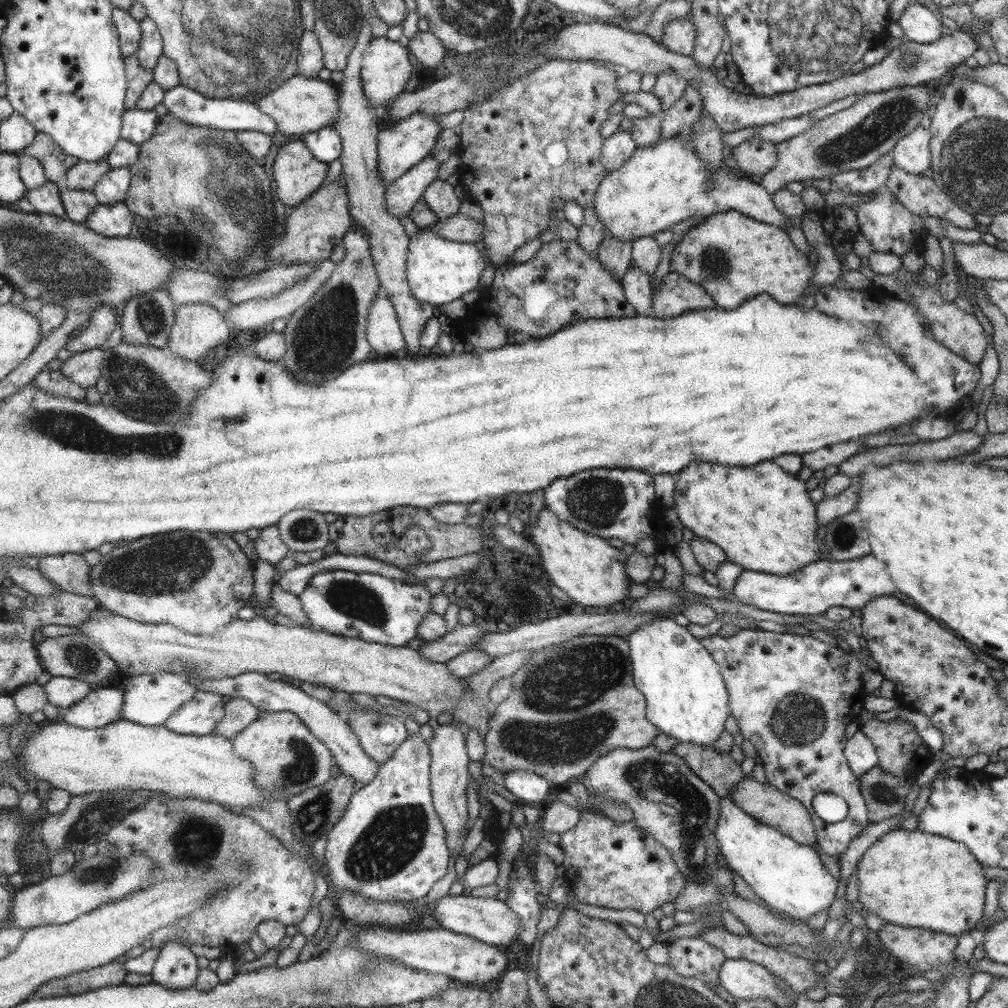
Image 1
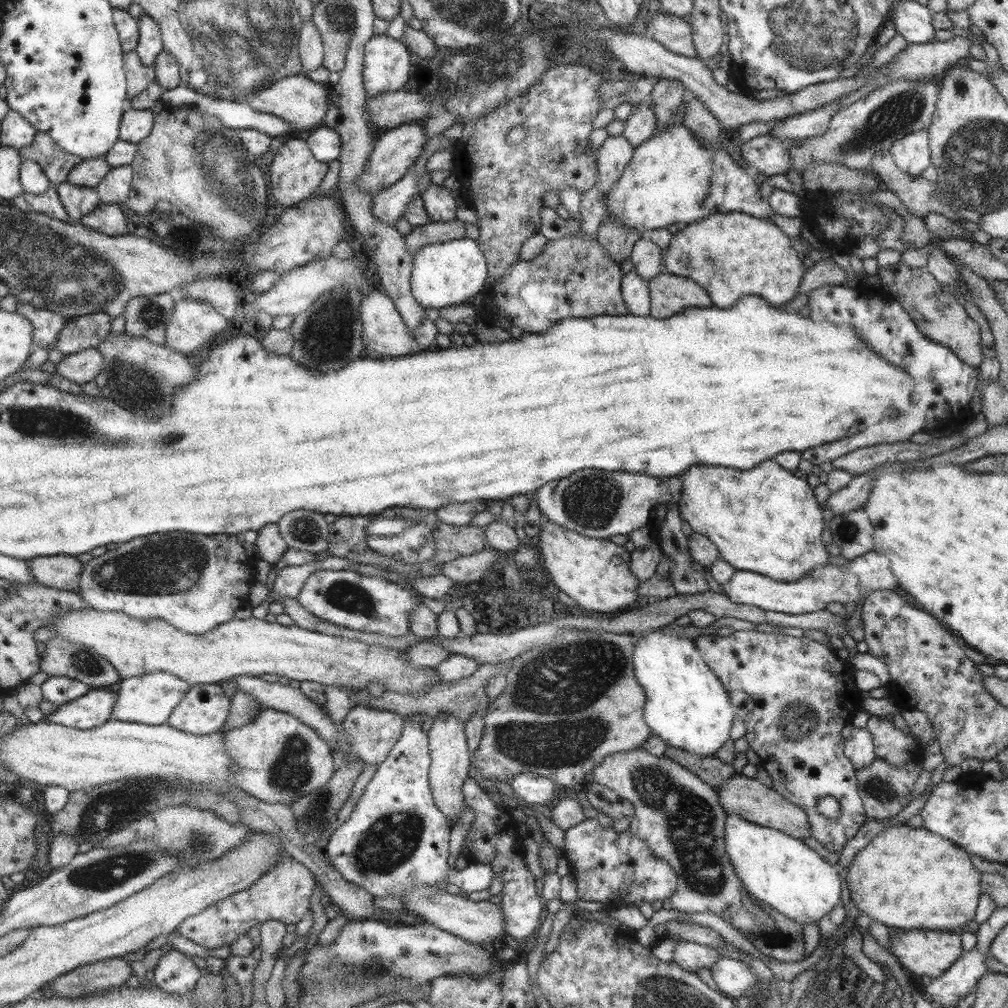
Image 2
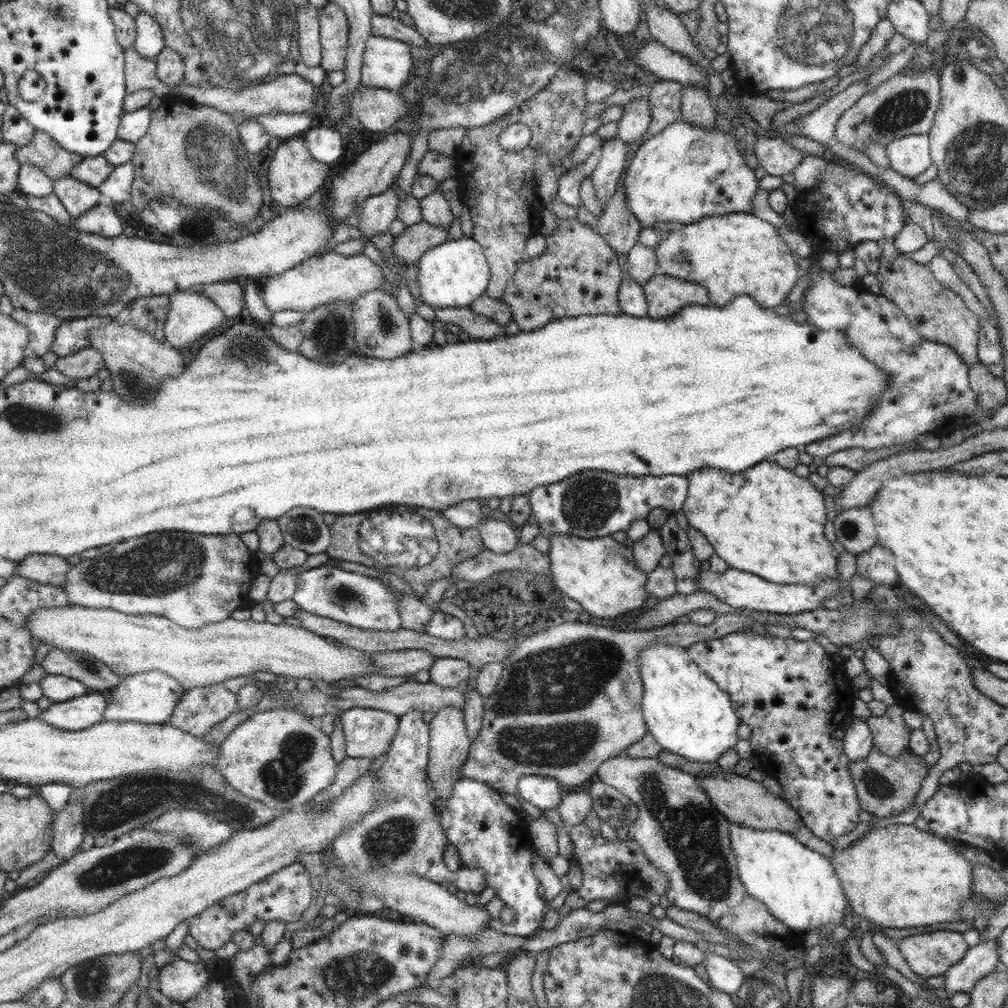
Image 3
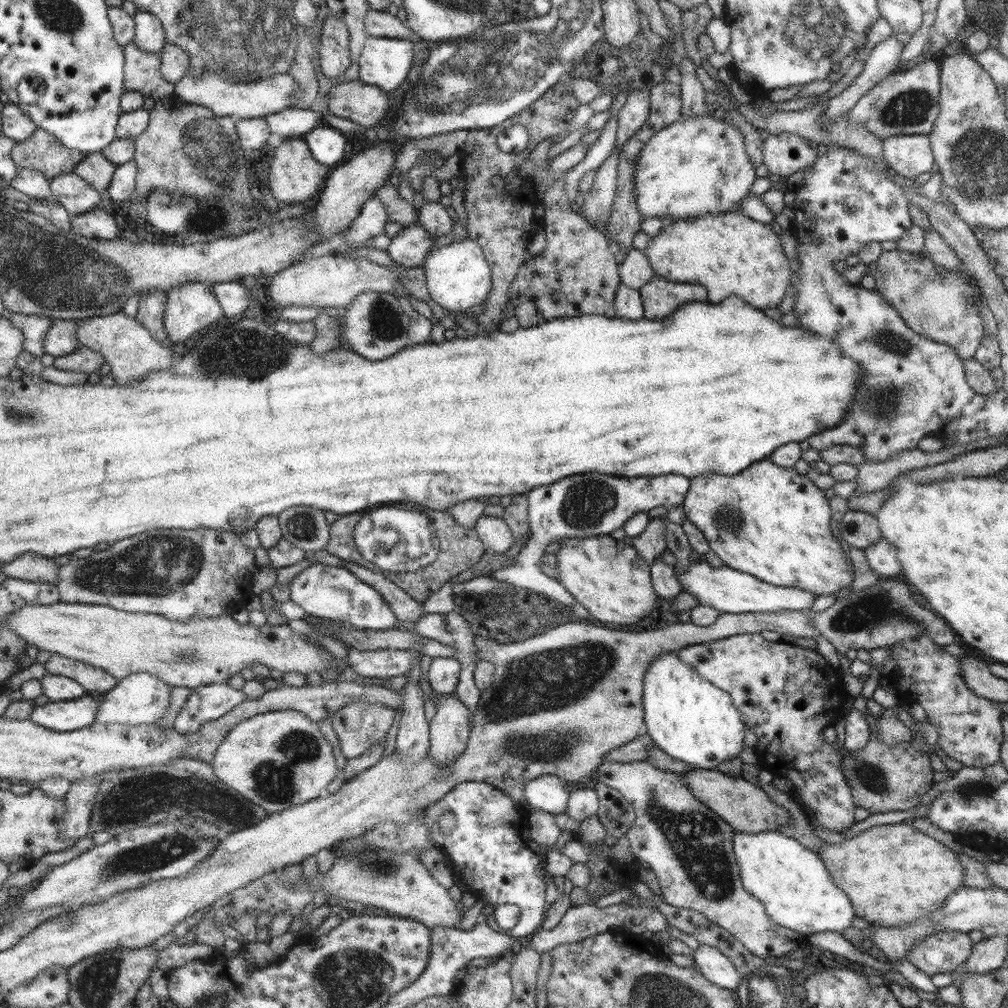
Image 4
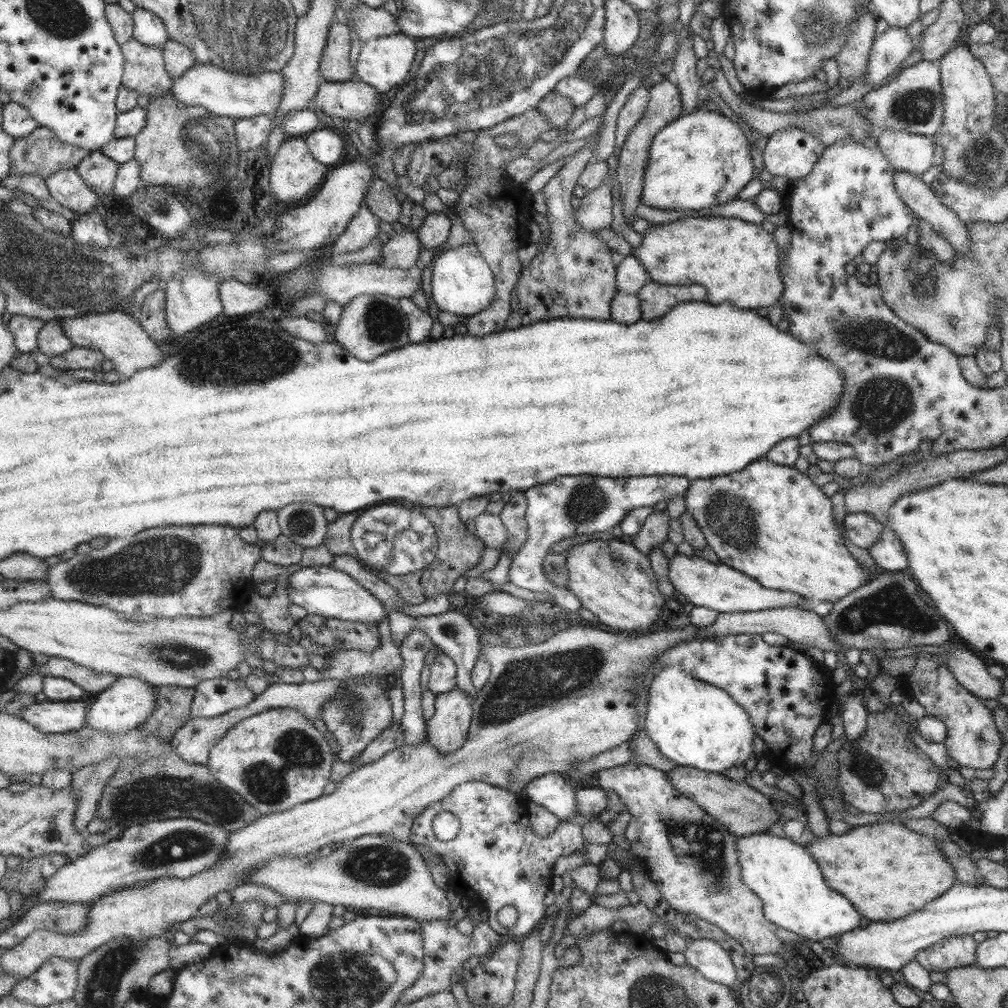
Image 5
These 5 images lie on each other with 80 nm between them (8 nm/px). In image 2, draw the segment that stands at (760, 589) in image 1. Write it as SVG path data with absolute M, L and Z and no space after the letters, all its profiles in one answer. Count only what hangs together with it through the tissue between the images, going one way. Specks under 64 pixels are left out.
M870 551L852 558L846 567L836 565L818 566L801 577L797 582L775 582L762 574L738 570L733 572L730 579L721 585L721 592L735 604L754 606L763 611L781 614L809 614L825 610L829 602L854 602L872 590L894 590L897 579L890 570L890 562L885 555Z

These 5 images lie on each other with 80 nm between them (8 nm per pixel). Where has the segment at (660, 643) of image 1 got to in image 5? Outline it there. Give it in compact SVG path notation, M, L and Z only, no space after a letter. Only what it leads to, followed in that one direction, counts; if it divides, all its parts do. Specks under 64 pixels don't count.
M662 666L662 669L651 681L647 690L646 735L653 741L657 751L663 757L677 764L678 767L695 768L703 772L721 774L729 768L743 766L751 758L754 739L754 725L750 722L750 715L739 706L725 691L709 683L687 675L678 667Z

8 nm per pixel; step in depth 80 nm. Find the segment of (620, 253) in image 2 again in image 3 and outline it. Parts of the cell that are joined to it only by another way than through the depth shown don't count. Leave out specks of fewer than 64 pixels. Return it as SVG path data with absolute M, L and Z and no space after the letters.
M621 181L612 198L598 215L597 225L593 228L602 235L615 255L627 254L637 244L637 234L642 230L642 226L633 218L633 214L627 212L629 208L623 192L623 181Z

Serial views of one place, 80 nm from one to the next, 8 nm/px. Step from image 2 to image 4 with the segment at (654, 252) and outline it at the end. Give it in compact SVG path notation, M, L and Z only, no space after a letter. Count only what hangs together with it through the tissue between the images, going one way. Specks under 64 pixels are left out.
M629 248L619 266L621 284L638 290L643 284L655 278L653 269L649 267L642 250Z

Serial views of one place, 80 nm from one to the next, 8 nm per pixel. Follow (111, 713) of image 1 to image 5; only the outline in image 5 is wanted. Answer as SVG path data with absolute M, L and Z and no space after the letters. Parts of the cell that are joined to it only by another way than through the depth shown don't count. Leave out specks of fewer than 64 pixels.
M79 702L33 703L21 709L23 720L37 726L45 734L65 734L85 727L90 704Z

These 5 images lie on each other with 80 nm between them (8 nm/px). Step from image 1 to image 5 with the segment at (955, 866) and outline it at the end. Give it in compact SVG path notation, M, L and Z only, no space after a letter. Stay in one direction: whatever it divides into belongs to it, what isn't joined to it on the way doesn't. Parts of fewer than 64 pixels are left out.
M880 822L851 827L841 835L828 833L821 838L811 839L805 849L821 867L826 885L839 894L851 898L857 911L868 922L897 921L915 911L921 910L929 902L942 897L955 883L954 870L944 859L943 853L926 835L921 835L899 823Z

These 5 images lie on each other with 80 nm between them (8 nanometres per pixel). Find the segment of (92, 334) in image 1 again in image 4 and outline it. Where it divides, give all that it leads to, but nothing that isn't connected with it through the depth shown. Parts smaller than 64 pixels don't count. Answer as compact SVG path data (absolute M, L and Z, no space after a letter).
M56 319L44 336L45 352L56 359L83 346L77 336L80 322Z

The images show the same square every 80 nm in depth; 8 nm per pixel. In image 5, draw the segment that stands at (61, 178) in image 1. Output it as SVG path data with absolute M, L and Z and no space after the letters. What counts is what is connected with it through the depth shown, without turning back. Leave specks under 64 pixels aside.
M40 126L33 134L27 136L27 138L16 140L14 149L11 150L12 166L9 177L17 178L25 175L38 175L47 180L64 168L76 169L91 154L91 150L85 150L79 148L79 146L69 146L53 130Z

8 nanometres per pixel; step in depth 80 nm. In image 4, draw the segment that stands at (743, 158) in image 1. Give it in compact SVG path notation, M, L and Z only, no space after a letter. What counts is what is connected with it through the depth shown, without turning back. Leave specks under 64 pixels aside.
M783 133L769 135L761 144L761 152L762 164L771 176L789 177L805 171L814 165L818 158L808 140Z

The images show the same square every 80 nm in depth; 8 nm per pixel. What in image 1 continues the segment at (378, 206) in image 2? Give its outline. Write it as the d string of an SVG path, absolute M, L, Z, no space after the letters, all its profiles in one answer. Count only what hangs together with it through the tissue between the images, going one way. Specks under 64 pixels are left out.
M429 154L398 180L386 185L386 208L395 218L407 215L413 204L422 198L430 182L437 180L440 164L433 155Z

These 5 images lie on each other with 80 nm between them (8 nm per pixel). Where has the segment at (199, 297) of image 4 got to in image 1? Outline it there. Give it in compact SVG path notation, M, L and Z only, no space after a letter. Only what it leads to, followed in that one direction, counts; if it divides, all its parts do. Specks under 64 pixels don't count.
M201 303L177 307L168 342L169 350L177 356L197 361L207 350L226 342L231 326L215 308Z

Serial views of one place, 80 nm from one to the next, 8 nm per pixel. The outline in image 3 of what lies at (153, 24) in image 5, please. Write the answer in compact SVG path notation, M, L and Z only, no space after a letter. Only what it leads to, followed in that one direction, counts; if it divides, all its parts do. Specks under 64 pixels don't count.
M139 12L136 16L138 23L138 40L134 47L143 58L155 59L166 48L166 38L159 21L150 14Z

